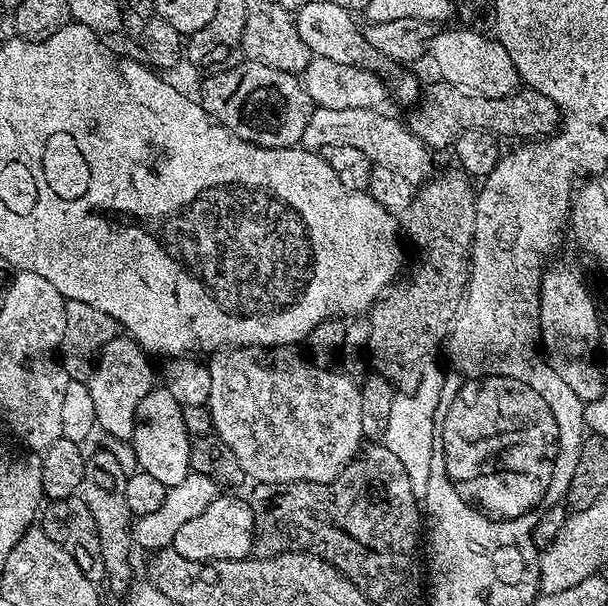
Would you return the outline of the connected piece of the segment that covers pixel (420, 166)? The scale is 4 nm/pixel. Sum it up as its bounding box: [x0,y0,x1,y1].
[300,107,434,186]

